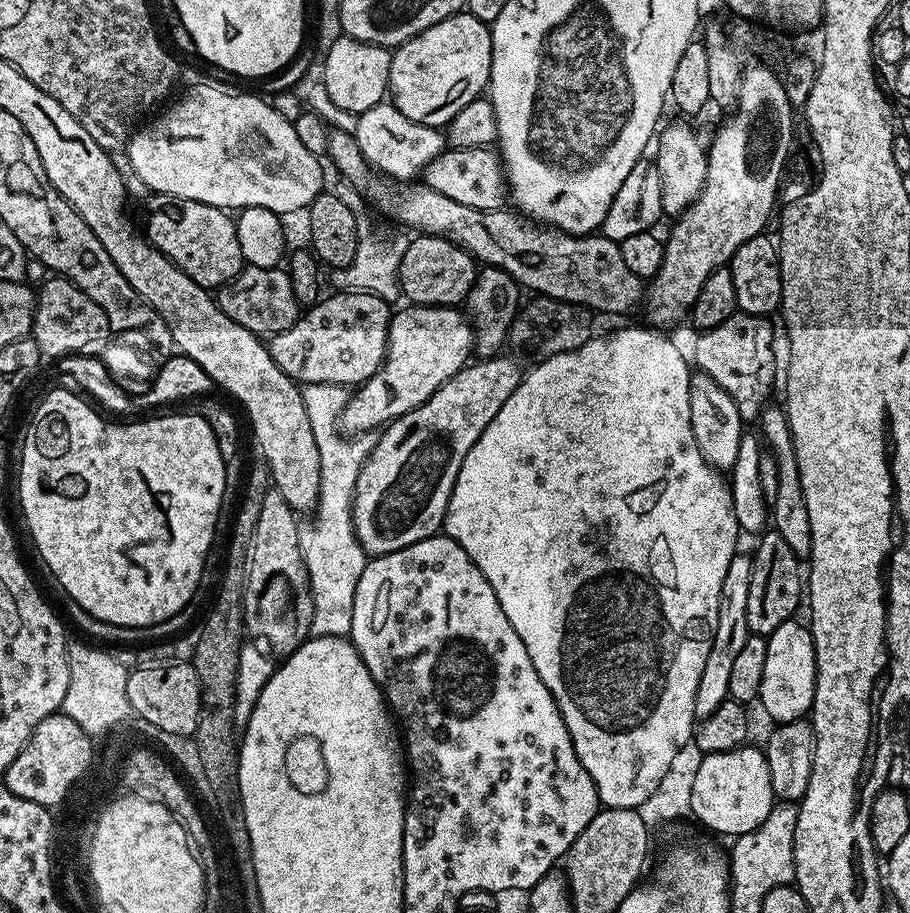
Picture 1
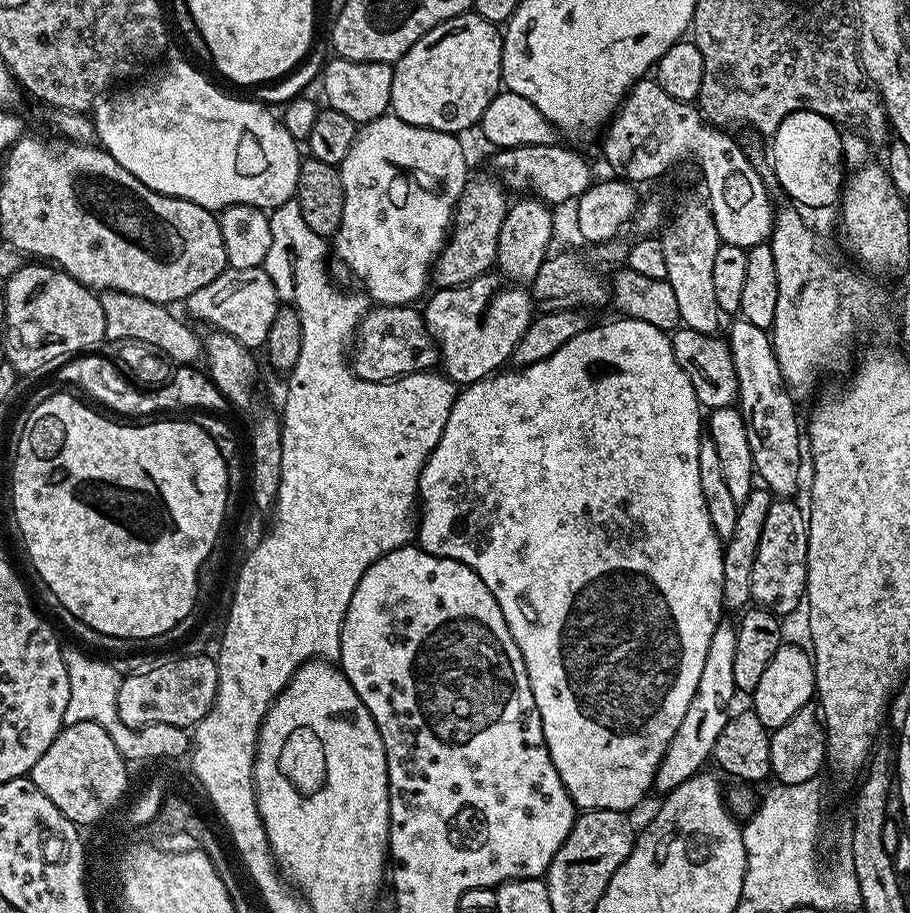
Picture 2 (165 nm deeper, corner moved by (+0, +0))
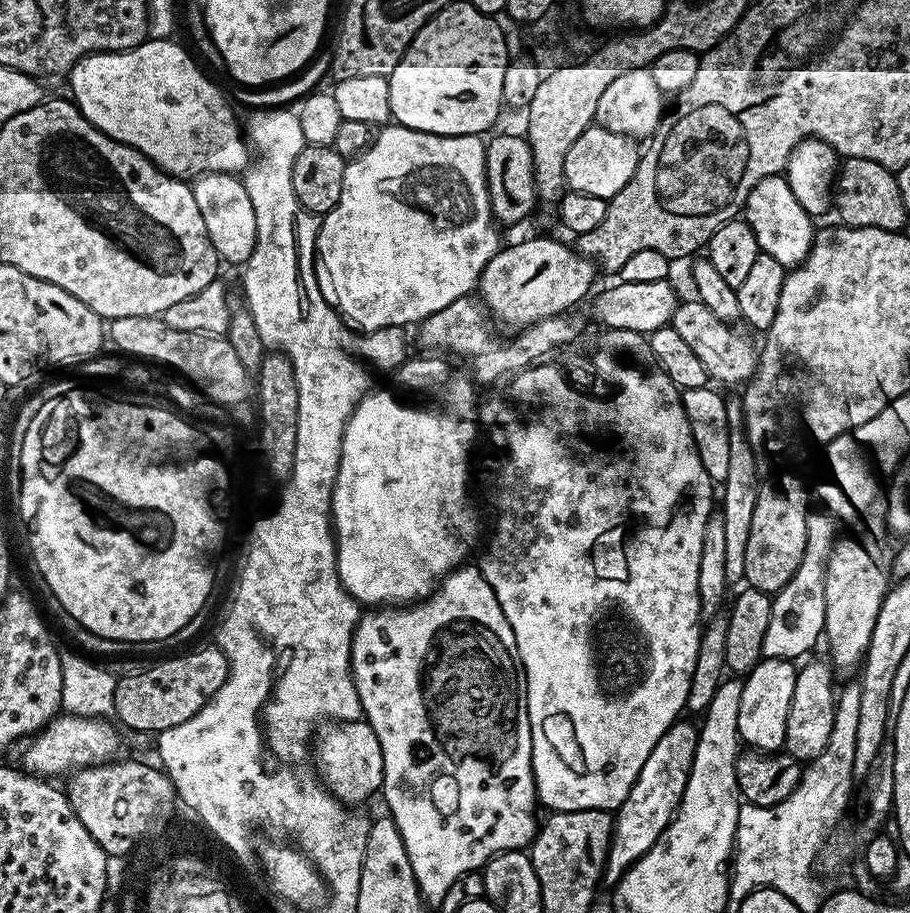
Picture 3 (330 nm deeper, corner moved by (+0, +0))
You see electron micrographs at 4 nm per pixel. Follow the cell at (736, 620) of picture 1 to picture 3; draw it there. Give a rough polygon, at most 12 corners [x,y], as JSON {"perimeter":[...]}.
{"perimeter":[[697,725],[658,738],[614,812],[603,883],[614,886],[676,815]]}

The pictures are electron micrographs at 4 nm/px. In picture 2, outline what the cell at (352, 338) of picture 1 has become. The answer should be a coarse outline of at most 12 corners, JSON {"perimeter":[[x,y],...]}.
{"perimeter":[[369,307],[352,372],[397,380],[438,364],[421,309]]}

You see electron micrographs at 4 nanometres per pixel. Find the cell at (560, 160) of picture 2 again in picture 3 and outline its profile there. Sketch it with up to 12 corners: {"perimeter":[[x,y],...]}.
{"perimeter":[[587,128],[566,154],[565,185],[612,200],[641,149]]}

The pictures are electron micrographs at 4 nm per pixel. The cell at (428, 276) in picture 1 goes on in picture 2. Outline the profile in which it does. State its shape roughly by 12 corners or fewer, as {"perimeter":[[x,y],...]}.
{"perimeter":[[469,179],[432,266],[436,288],[493,271],[509,193]]}

